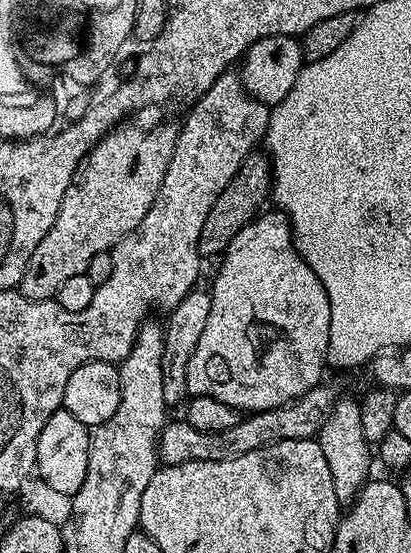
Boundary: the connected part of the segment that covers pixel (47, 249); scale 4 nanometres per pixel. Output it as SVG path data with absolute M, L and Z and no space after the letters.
M126 124L115 125L93 145L90 154L78 164L68 191L64 191L56 223L48 231L48 235L40 239L36 251L32 251L24 275L16 286L17 292L28 299L48 301L57 298L61 285L67 279L72 279L72 275L85 273L88 263L92 263L92 255L110 253L120 243L120 239L140 227L144 215L148 215L148 207L152 207L160 191L160 183L164 183L164 171L168 171L168 163L172 163L172 151L176 147L179 126L154 125L151 129L141 129L138 125Z

